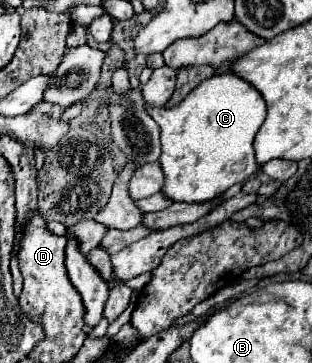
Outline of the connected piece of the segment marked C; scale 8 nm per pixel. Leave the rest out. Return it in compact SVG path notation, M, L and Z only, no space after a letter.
M233 73L213 75L191 97L173 109L145 103L147 113L161 127L161 169L165 183L161 193L175 203L207 203L235 183L245 183L261 171L253 155L253 137L265 121L267 105L257 89L251 89Z

